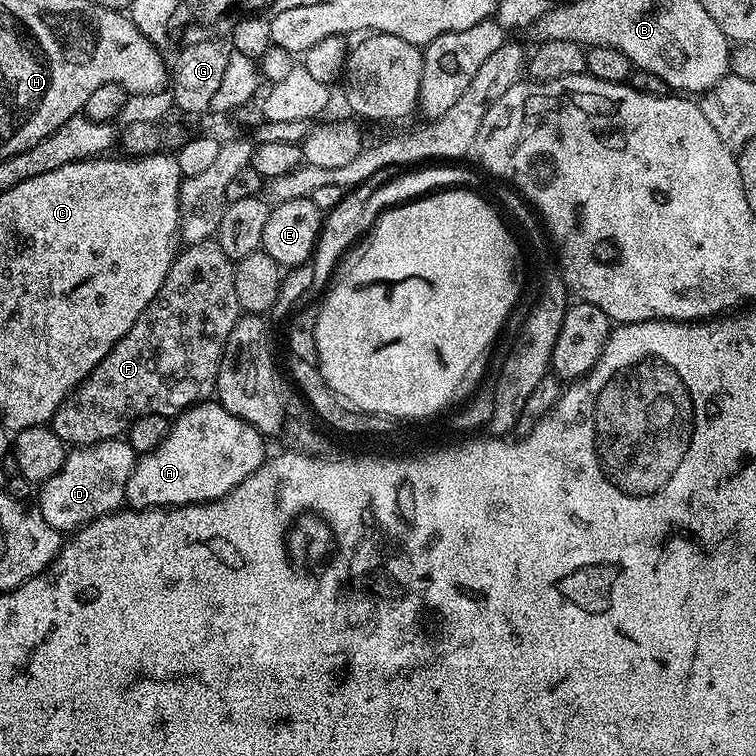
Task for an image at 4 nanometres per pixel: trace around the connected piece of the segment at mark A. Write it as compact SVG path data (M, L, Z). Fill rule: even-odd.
M219 402L193 404L171 421L168 436L154 451L137 459L124 499L136 510L217 500L262 467L264 444L265 437L254 426L227 412Z

